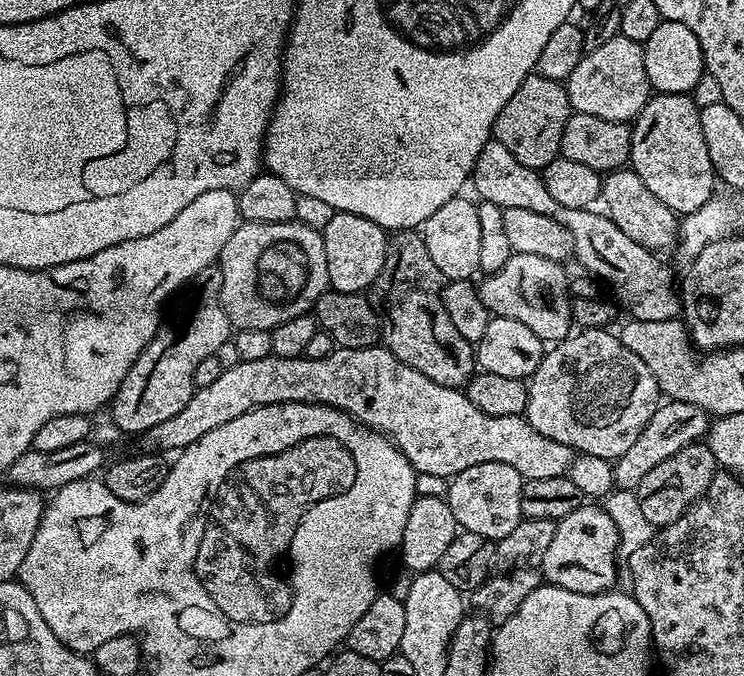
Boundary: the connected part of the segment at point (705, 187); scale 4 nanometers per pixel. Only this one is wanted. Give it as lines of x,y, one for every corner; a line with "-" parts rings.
661,92
653,95
637,114
632,129
632,171
646,182
654,198
662,198
677,214
687,214
706,206
718,188
716,172
712,169
706,138
702,138
700,109
688,94

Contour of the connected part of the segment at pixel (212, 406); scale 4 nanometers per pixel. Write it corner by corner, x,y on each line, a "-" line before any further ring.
383,346
374,348
336,348
326,358
308,360
304,355
298,358
278,358
270,355
258,358
258,362
246,362
224,370
210,386
202,386
193,392
190,402
174,414
174,418
166,418
149,432
143,433
145,449
159,450
161,453
179,453
189,448
198,438
210,434
210,430
218,430
218,426
226,426
226,422
234,422
242,414
252,412
256,408
265,408
271,404
325,404
327,408
336,408
353,420
381,432
391,440
392,445
409,460
417,473
434,474
451,478
462,474
470,466
479,466
481,462
506,462
506,466
514,466
524,480
534,478
558,478
565,475
572,464
574,450
562,442
554,442
554,438
546,438
546,434
538,434
534,426
524,416
491,416
482,414
474,402
461,389
438,386
438,382
430,382
426,374
418,374
406,362
402,362
395,354

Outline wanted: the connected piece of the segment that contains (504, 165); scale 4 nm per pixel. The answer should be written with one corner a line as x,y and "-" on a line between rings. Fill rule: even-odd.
494,138
478,154
478,162
472,168
471,178
478,186
481,200
494,202
499,208
534,210
559,222
572,239
572,256
581,264
585,273
599,278
616,291
615,299
628,307
627,315
634,320
666,322
675,320
682,312
682,296
678,284
672,281
672,272
660,261
661,257
646,246
626,238
610,217
600,210
586,208
563,208
554,202
550,190
546,190
543,175
530,166
522,166
502,142

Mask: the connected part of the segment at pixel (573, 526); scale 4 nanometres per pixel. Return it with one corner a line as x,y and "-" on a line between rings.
585,502
578,510
556,521
554,539
550,541
550,546
546,546
546,558
542,558
540,570
547,583
562,590
597,596
615,585
612,583
616,580
616,556
620,542
614,519
606,508
595,508
592,504
595,503

